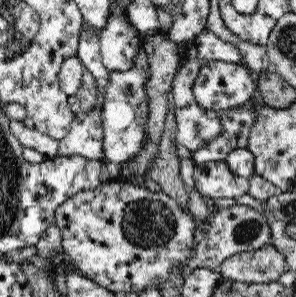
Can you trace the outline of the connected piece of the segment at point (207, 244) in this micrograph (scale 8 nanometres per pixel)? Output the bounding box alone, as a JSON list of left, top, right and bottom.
[185,203,272,275]

